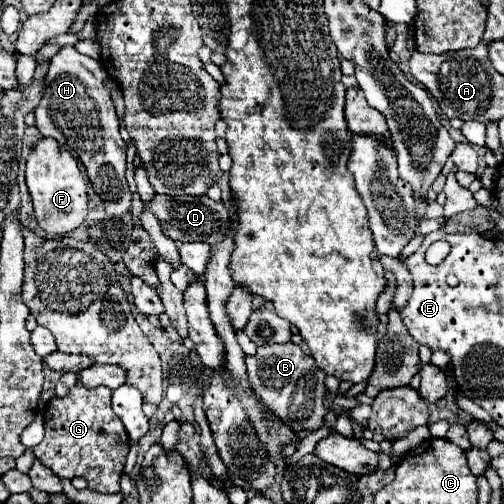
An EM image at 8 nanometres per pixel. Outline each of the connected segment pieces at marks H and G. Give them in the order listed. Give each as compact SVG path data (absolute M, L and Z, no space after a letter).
M63 46L53 58L45 76L45 94L35 108L35 126L43 136L55 138L59 144L69 146L87 168L87 176L101 196L107 214L121 216L129 212L131 192L125 178L125 152L127 146L119 134L119 118L109 92L103 86L107 72L99 60L79 54L73 46Z
M77 382L67 396L51 398L45 408L45 438L33 448L35 456L59 478L81 476L95 492L119 492L125 458L131 446L123 422L111 408L111 390L105 386L85 388Z

